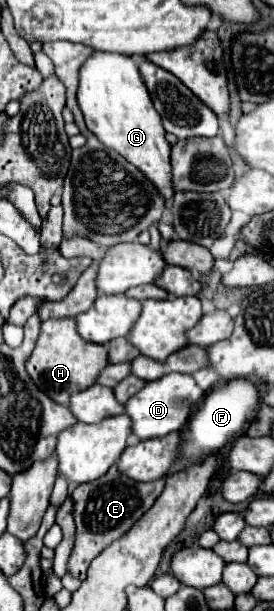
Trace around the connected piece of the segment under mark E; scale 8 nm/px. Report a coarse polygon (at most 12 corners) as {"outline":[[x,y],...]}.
{"outline":[[112,466],[72,492],[68,574],[152,508],[164,480],[132,482]]}

